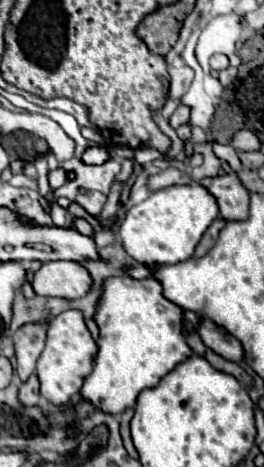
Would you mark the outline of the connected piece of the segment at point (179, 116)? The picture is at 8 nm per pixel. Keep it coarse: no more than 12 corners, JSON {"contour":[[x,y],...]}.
{"contour":[[179,105],[173,117],[171,125],[177,129],[179,125],[189,121],[187,105]]}

